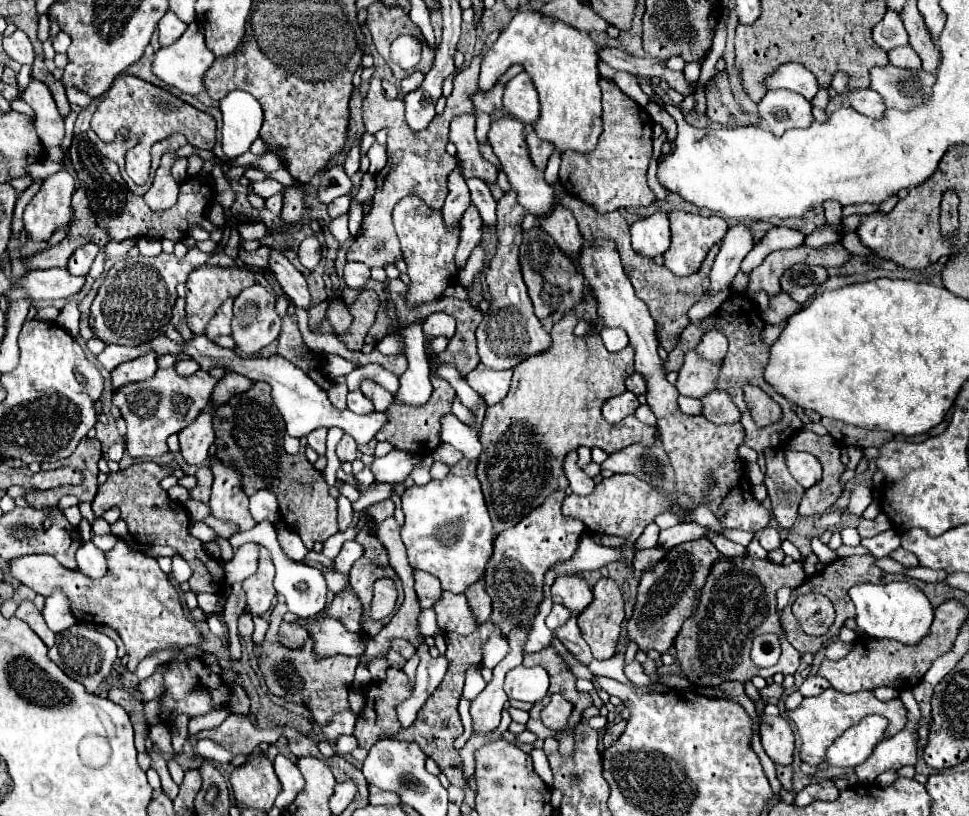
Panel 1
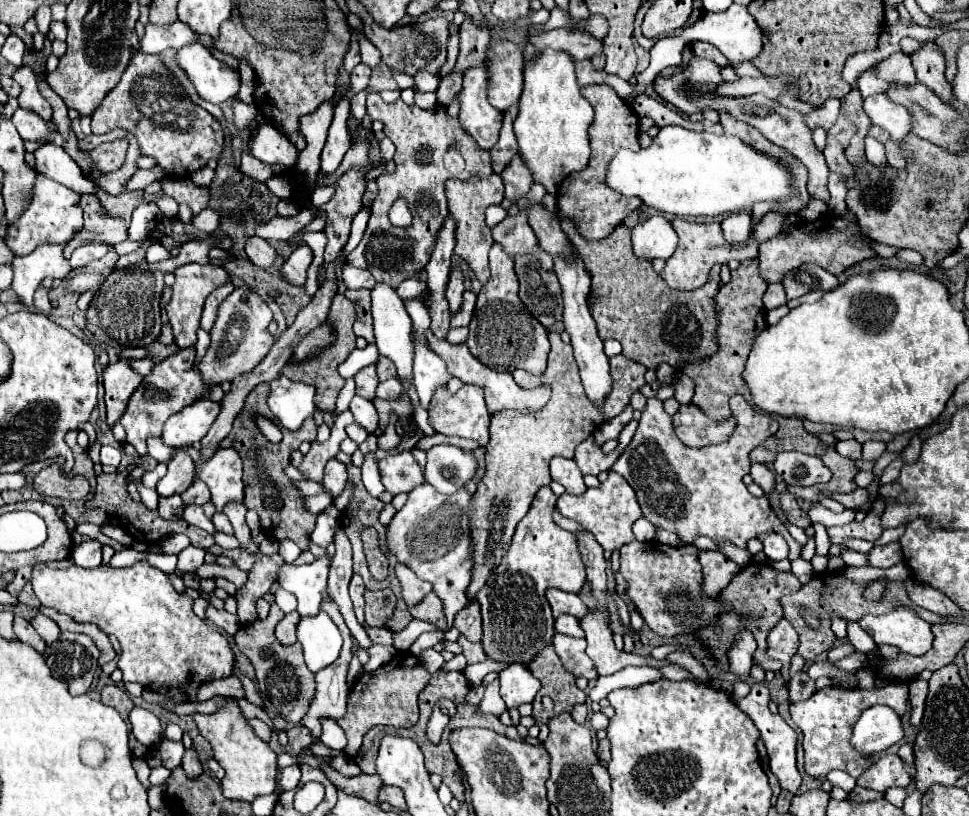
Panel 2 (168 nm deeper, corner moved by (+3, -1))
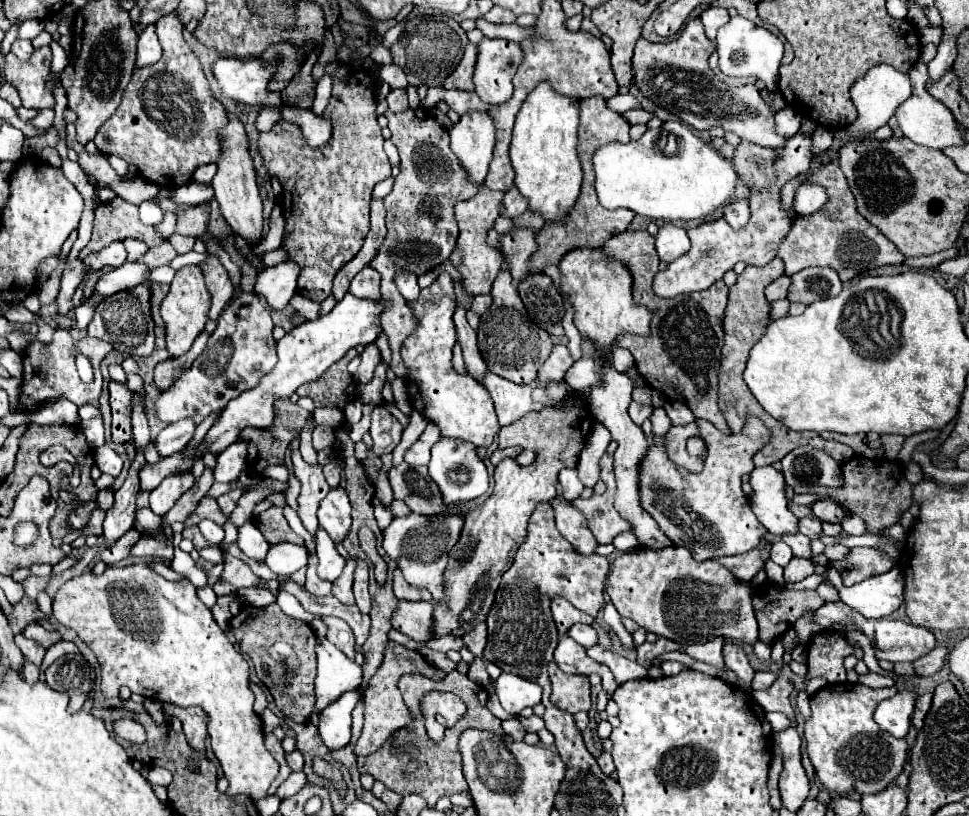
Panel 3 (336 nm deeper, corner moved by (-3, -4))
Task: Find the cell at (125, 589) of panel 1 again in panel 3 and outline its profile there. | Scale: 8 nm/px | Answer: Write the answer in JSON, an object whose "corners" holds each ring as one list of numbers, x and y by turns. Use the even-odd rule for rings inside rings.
{"corners":[[140,562,140,564,132,564,132,566,112,566,108,568,104,574,94,574,94,572,84,572,72,580,68,580,66,584,62,584,54,596,54,618,72,628,82,642,86,642,92,652,98,656,98,662,100,662,100,668,102,668,102,678,100,678,100,690,106,698,118,698,118,690,120,686,128,686,132,692,136,694,142,694,150,700,160,700,160,702,170,702,170,704,176,704,176,706,200,706,206,716,208,716,208,734,210,734,210,744,212,744,212,750,216,754,216,758,220,760,222,764,222,770,224,770,224,776,228,778,230,786,226,790,226,796,238,796,238,794,246,794,250,796,252,800,258,800,258,798,266,798,268,796,268,788,270,784,274,782,274,778,278,776,278,762,274,760,274,756,266,750,264,746,264,730,262,730,262,718,258,714,254,714,252,710,252,704,254,704,254,694,248,686,248,664,244,660,244,656,234,648,234,644,228,640,226,632,216,624,212,612,198,600,196,596,196,588,184,580,184,582,170,582,166,578,162,578,160,574,156,574,154,570,148,568,148,564]]}

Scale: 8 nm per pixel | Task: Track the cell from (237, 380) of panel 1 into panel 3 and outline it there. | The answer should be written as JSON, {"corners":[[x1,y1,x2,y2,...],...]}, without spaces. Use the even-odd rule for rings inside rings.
{"corners":[[184,418,180,422,168,424,154,442,158,446,160,456,172,456,176,452,182,452,192,440,194,430,196,430,196,422,192,418]]}

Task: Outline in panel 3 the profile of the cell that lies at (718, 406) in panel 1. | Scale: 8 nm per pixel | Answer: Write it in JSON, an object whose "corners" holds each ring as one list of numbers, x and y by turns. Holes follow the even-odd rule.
{"corners":[[696,422,684,424,684,426,672,426,668,430,668,436,666,436,668,456,670,456,670,460,674,460,674,464,678,464,682,468,688,468,692,472,700,472,704,468,704,458,690,456,688,450,686,450,686,440,692,438,692,436,702,438,700,428,698,428]]}

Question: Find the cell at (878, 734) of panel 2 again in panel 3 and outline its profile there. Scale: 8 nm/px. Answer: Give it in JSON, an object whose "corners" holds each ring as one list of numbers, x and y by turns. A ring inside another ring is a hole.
{"corners":[[904,690,878,704,874,712,874,722,882,730,890,732,894,738,904,740,910,730,912,712,914,712,914,694]]}

